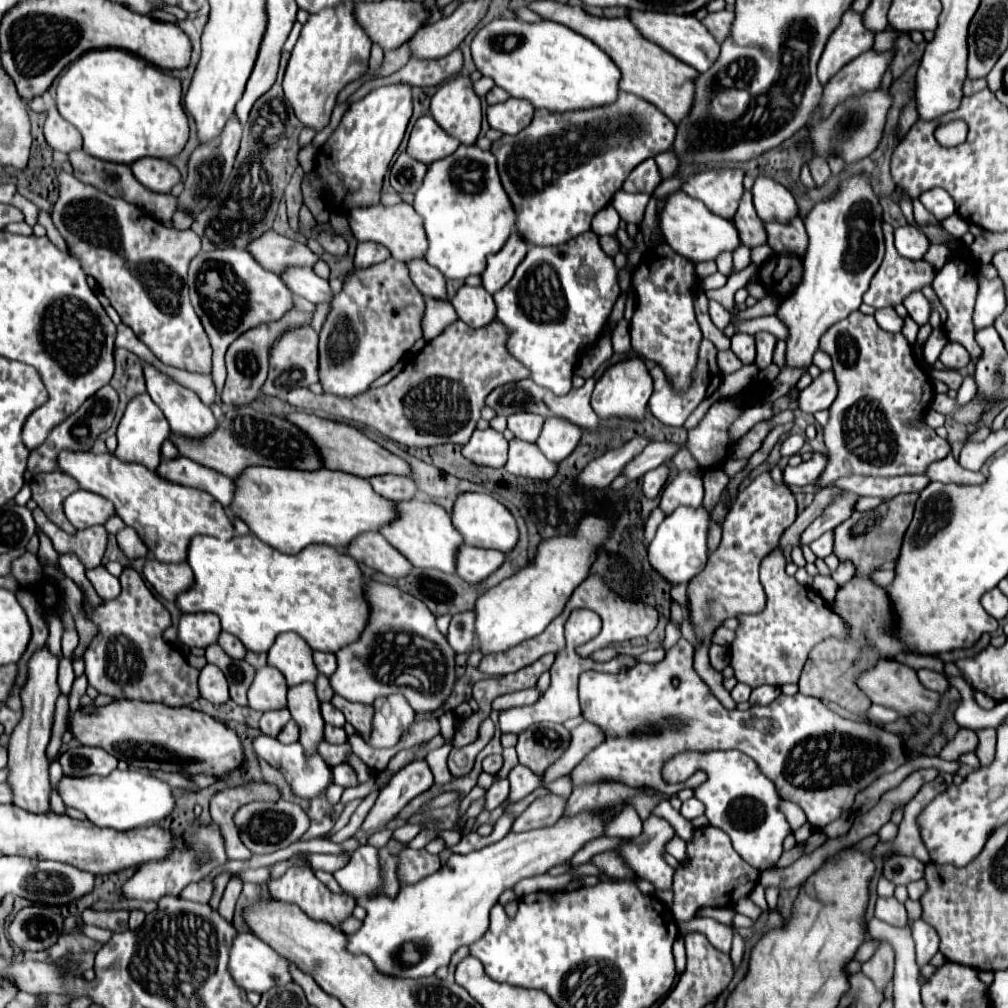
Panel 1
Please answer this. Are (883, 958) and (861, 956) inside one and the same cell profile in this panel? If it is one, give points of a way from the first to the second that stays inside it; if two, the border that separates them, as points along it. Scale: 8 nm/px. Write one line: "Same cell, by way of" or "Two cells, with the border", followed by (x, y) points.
Two cells, with the border (862, 964), (866, 963), (866, 961), (869, 961), (872, 958), (872, 955), (874, 955), (876, 949), (878, 948), (879, 940)

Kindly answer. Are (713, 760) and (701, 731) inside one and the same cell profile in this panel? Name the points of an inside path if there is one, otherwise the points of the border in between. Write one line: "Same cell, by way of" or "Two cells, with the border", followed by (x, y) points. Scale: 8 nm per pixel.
Two cells, with the border (670, 759), (678, 753), (688, 752), (689, 750), (698, 750), (699, 752), (738, 750), (753, 760)

